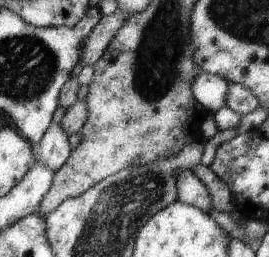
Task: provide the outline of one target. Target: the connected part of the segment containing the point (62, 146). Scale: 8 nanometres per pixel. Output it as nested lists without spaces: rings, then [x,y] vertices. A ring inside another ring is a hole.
[[[52,124],[41,142],[37,143],[37,162],[54,173],[59,171],[72,152],[68,138],[66,131],[59,124]]]

